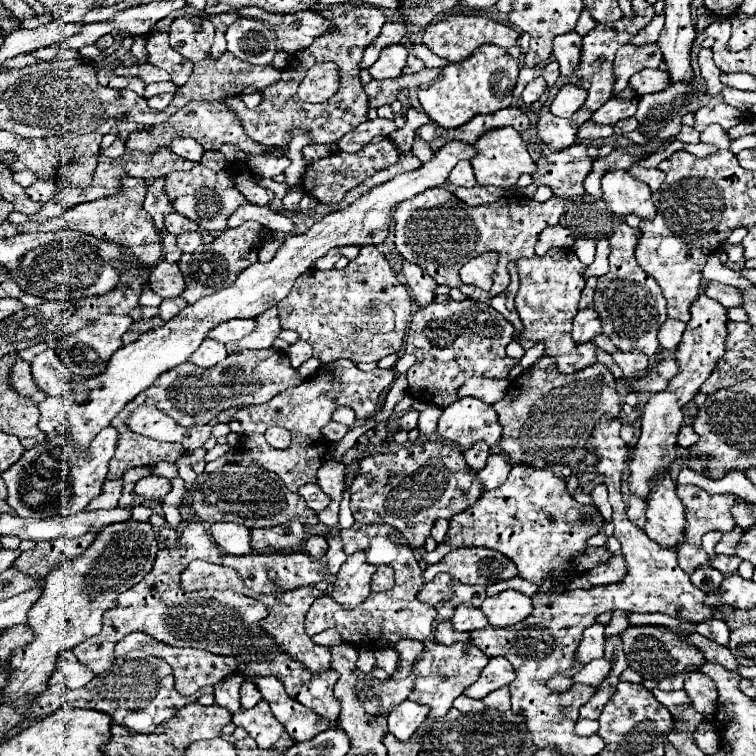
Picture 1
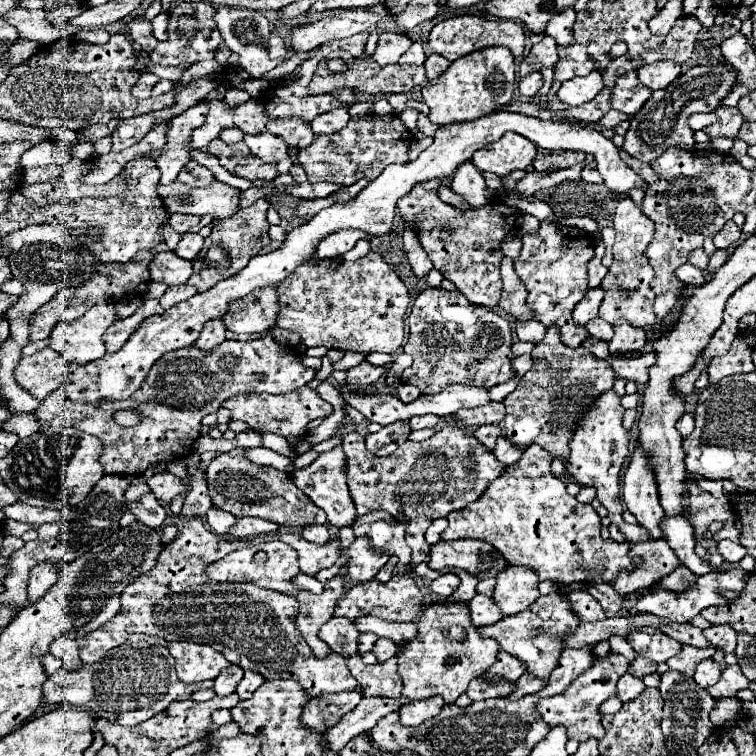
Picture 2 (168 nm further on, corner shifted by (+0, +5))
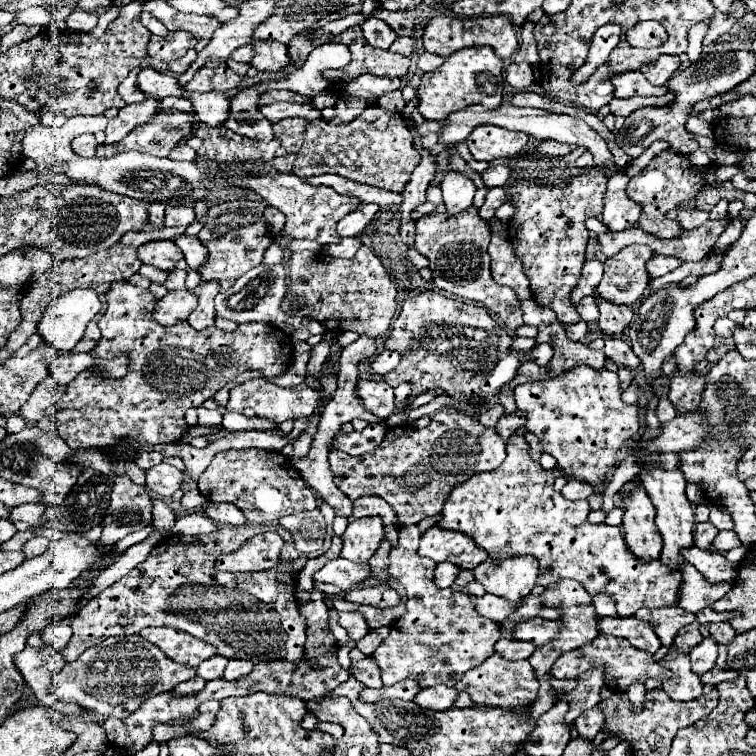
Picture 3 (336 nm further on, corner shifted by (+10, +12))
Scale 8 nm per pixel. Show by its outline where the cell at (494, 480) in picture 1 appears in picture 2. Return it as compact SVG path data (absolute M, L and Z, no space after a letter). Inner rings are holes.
M500 437L500 439L498 439L498 445L496 445L496 449L494 449L494 455L496 455L496 459L502 461L504 465L512 465L512 463L516 463L516 461L520 459L522 449L516 447L514 443L510 443L508 439Z

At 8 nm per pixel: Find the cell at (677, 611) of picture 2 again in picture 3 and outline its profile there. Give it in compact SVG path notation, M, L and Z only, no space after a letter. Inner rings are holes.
M514 434L506 442L506 460L492 472L480 472L474 474L470 480L462 482L454 492L450 492L442 518L438 522L440 528L444 530L458 530L474 542L484 548L490 558L512 558L520 554L530 554L538 558L540 562L540 572L538 572L538 584L548 586L552 582L558 582L562 578L574 578L578 580L590 594L596 592L606 592L616 600L616 612L618 616L632 616L640 608L662 608L662 606L676 606L680 598L680 588L682 588L682 572L666 568L660 560L644 562L638 556L634 556L624 542L624 534L616 526L608 524L590 524L588 512L590 506L586 500L570 502L566 500L560 492L552 488L554 484L554 472L544 470L538 462L530 458L528 452L528 442L524 436Z

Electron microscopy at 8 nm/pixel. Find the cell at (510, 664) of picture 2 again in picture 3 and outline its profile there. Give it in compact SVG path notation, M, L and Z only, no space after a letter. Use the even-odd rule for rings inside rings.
M498 640L494 646L494 652L498 652L506 660L526 660L536 650L532 642L520 642L520 640Z

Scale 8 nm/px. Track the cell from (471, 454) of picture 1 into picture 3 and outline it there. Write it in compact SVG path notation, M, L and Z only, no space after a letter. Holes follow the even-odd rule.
M496 404L496 406L492 406L490 410L486 410L486 412L482 412L480 416L478 416L478 422L482 422L486 428L488 426L496 426L496 422L498 422L498 418L502 416L504 412L502 412L502 406L500 404Z

